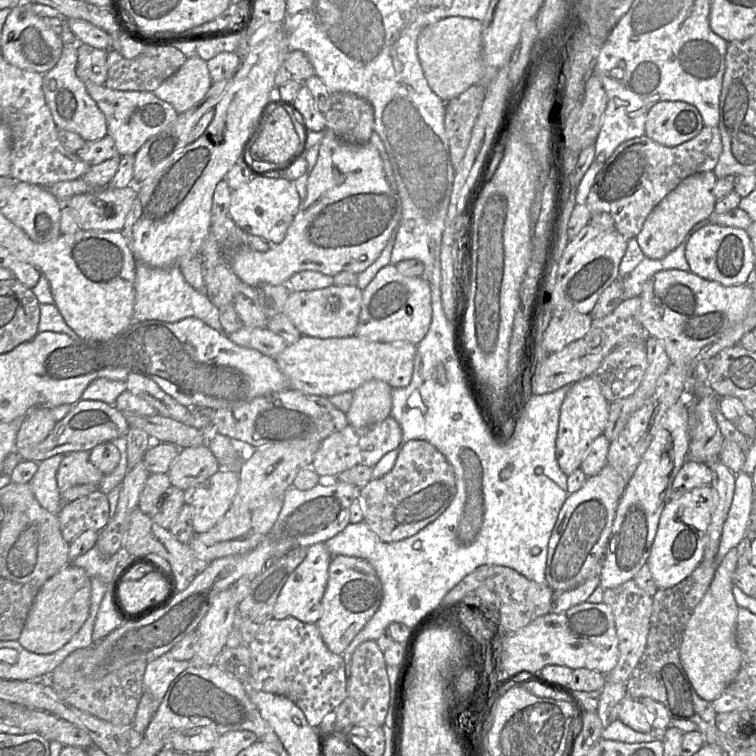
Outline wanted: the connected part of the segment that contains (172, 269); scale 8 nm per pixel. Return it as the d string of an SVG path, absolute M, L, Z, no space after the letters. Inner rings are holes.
M136 260L135 302L133 321L158 320L174 323L187 317L195 317L208 326L224 333L218 308L208 299L204 291L194 289L176 265L156 268Z

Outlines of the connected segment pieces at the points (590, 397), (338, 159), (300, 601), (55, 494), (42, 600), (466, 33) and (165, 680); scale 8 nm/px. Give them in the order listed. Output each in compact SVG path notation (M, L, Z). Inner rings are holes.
M592 377L583 378L570 385L566 397L560 409L559 429L556 439L556 457L560 469L567 475L571 475L580 468L581 463L587 454L593 441L603 434L609 418L609 402L602 395L597 381Z
M327 128L320 143L318 160L307 181L306 198L289 226L284 240L271 244L268 251L240 248L233 252L228 265L239 279L250 286L262 284L279 285L292 275L304 270L334 276L340 272L360 274L381 254L402 219L402 202L396 189L387 181L383 162L377 149L370 143L352 144L339 139Z
M316 543L307 548L306 557L289 575L279 592L273 609L274 619L294 617L304 623L316 624L322 614L322 597L328 581L331 558L325 543Z
M57 454L38 464L38 470L29 482L39 504L52 514L58 515L62 508L61 494L56 474L64 454Z
M66 565L49 578L37 592L17 641L35 654L51 654L79 631L90 610L91 577L77 566Z
M447 17L425 27L417 40L417 53L430 88L444 101L457 97L472 85L483 83L482 21Z
M165 654L152 661L149 661L146 664L143 675L143 691L146 690L157 702L161 702L171 682L189 666L190 661L174 660Z

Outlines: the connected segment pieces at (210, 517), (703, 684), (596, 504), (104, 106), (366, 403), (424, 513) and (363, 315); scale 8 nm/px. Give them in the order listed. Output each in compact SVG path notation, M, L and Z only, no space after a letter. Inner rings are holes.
M220 469L193 490L184 491L186 503L194 510L193 529L196 534L213 528L228 512L239 488L236 471Z
M732 548L718 565L706 594L692 613L680 646L680 660L693 687L701 698L710 702L730 685L741 666L741 651L736 640L739 607L732 591L737 561L737 550Z
M609 465L595 476L587 477L583 487L569 494L552 530L548 543L545 579L552 592L564 592L593 576L601 565L619 501L626 483Z
M78 65L76 66L76 74L104 114L108 135L113 138L121 157L135 155L150 137L162 131L178 115L171 104L161 100L153 92L121 91L107 88L105 85L96 85L84 75L84 70Z
M369 380L353 391L353 400L346 413L350 425L360 428L374 425L390 416L392 408L392 387L381 380Z
M426 440L408 441L400 450L392 470L379 479L371 479L359 489L364 506L364 522L380 540L392 543L409 538L436 520L456 494L455 474L446 457Z
M395 265L383 267L363 289L359 322L354 336L376 342L410 342L417 345L428 333L432 321L431 289L422 276L405 276Z

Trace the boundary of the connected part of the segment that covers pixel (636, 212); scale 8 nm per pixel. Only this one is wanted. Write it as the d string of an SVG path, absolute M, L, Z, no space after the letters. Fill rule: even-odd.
M704 126L700 133L678 146L661 145L643 135L621 143L605 161L599 171L586 200L591 214L609 213L615 222L616 230L626 239L636 238L652 210L688 176L713 171L722 153L723 145L718 127Z

